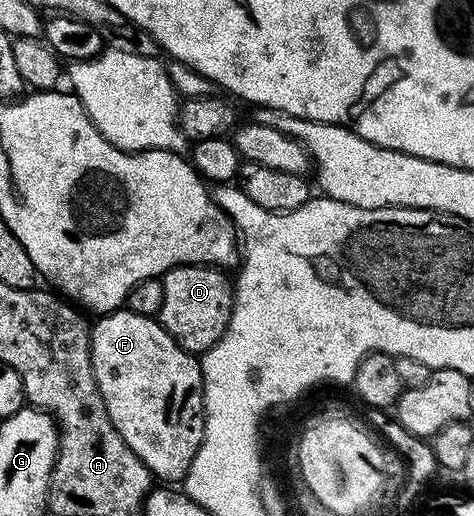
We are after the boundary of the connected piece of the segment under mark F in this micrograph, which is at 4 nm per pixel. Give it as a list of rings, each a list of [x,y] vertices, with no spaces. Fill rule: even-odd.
[[[122,308],[100,315],[96,321],[92,323],[89,336],[91,364],[95,372],[95,384],[99,384],[111,424],[115,424],[127,448],[131,448],[131,452],[143,460],[154,479],[161,481],[162,478],[165,484],[184,483],[191,460],[195,460],[195,452],[199,452],[205,427],[205,381],[201,379],[200,361],[178,346],[157,318],[139,316]]]

